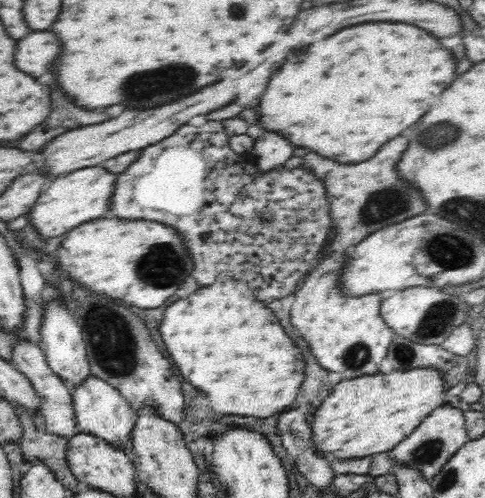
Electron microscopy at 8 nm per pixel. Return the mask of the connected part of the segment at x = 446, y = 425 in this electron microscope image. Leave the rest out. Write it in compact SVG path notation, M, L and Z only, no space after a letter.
M446 402L436 408L402 442L399 442L391 451L390 457L417 466L426 475L426 479L431 481L439 472L440 466L469 439L465 413L453 406L452 402Z

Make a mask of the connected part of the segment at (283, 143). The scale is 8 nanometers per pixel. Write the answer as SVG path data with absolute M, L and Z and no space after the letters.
M264 128L261 137L255 140L252 151L257 155L258 167L270 170L276 164L284 164L292 156L295 145L288 135Z

